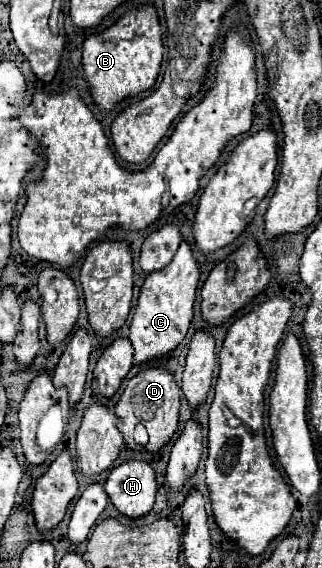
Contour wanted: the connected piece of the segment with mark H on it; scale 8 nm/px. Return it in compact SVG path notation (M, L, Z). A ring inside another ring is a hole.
M126 461L110 471L104 485L110 503L126 517L138 519L152 511L156 497L156 475L146 461Z

